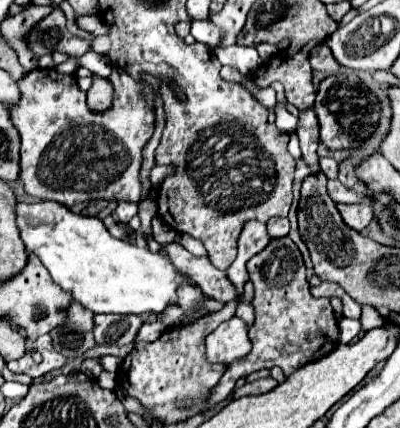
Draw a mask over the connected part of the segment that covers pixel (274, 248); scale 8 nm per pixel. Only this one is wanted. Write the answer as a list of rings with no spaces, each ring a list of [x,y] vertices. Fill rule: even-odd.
[[[289,237],[273,239],[259,255],[251,257],[247,263],[249,279],[255,285],[255,323],[249,329],[249,339],[253,349],[247,357],[237,359],[229,365],[219,385],[213,389],[209,403],[215,405],[229,397],[235,381],[247,377],[259,369],[281,367],[285,375],[291,375],[299,367],[329,355],[337,347],[339,327],[329,299],[317,299],[309,293],[309,283],[305,277],[303,257],[297,245]]]

